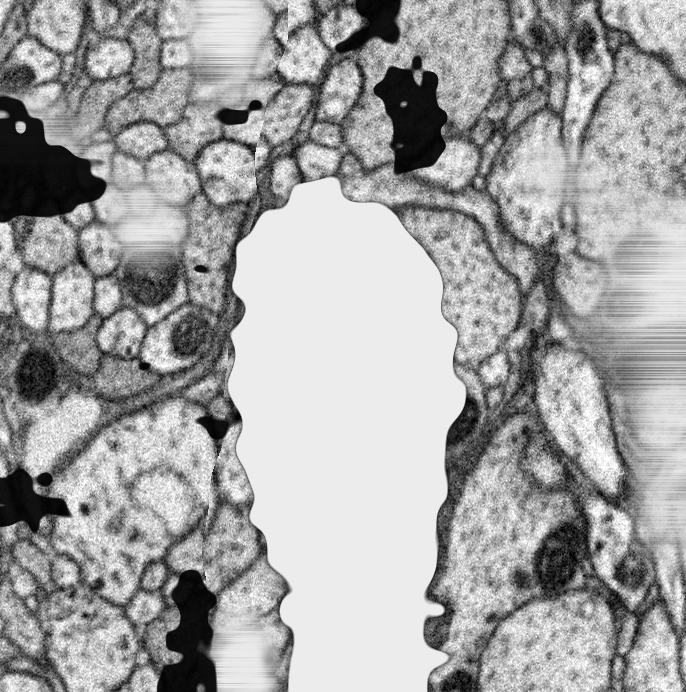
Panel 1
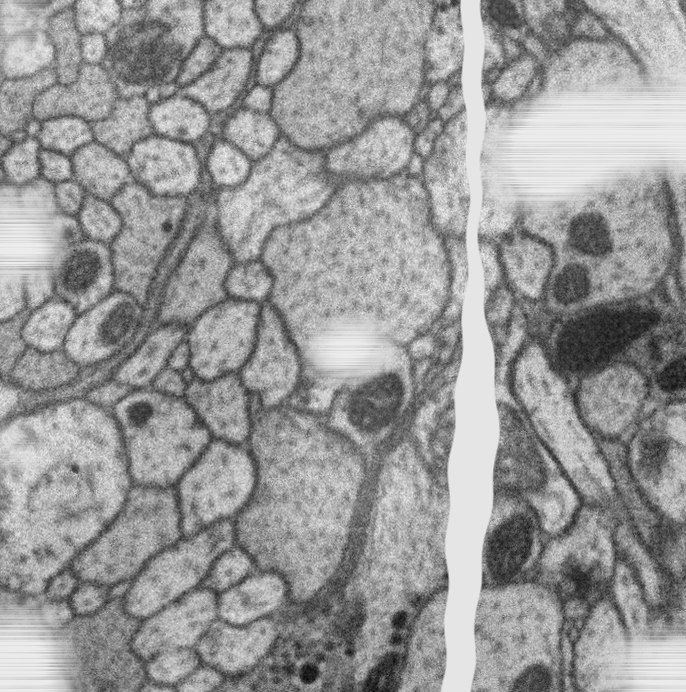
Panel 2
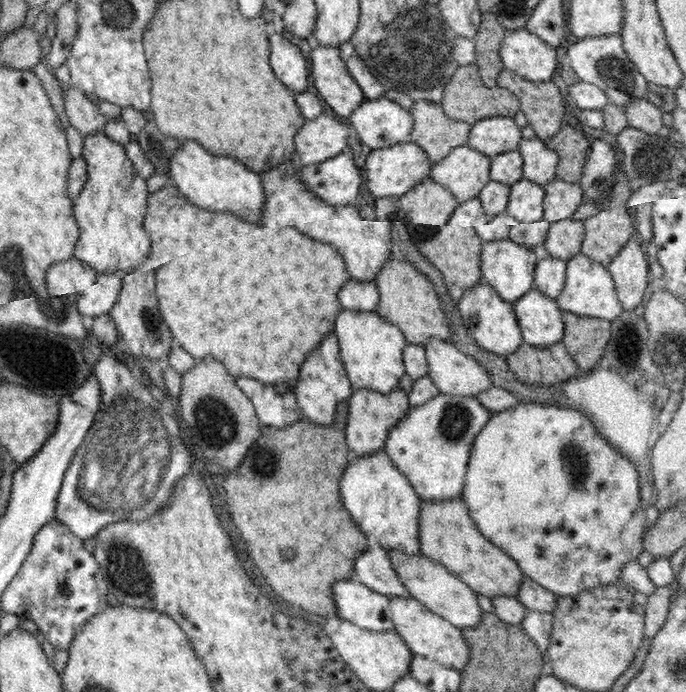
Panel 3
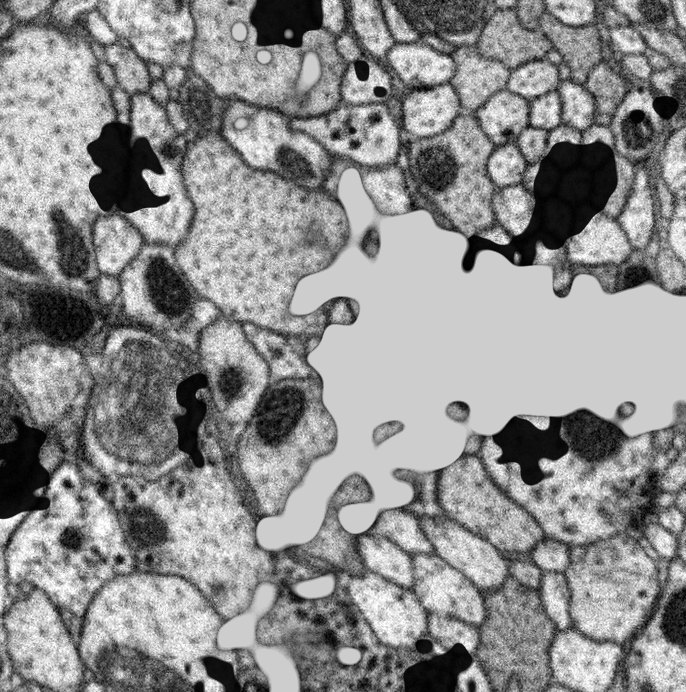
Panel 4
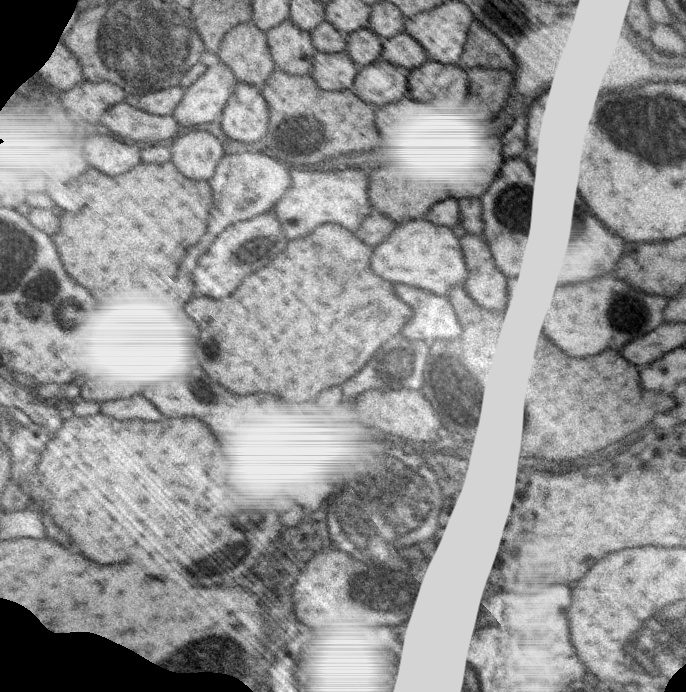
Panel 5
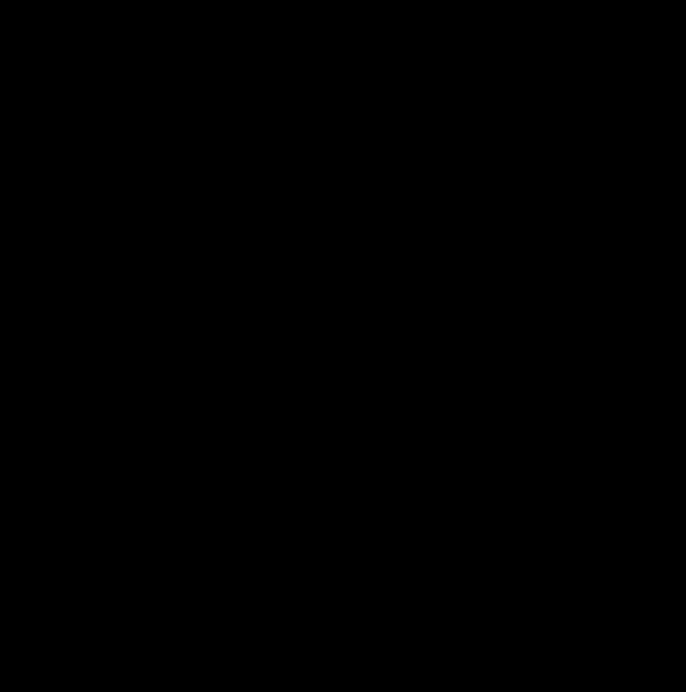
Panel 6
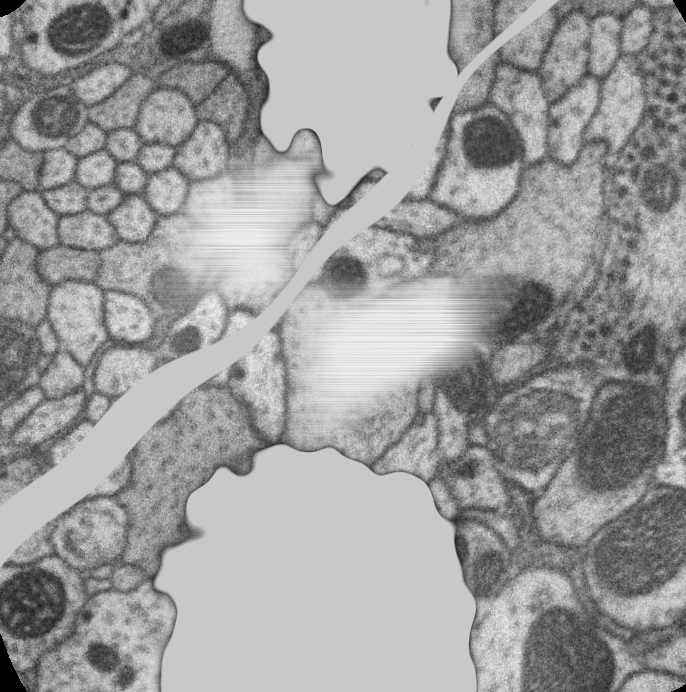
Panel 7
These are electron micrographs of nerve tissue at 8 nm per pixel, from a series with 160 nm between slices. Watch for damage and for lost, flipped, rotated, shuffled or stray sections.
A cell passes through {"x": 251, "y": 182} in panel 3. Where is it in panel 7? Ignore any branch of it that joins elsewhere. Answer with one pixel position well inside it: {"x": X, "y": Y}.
{"x": 259, "y": 379}

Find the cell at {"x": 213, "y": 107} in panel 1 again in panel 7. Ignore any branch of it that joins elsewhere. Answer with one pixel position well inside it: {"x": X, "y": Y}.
{"x": 59, "y": 263}

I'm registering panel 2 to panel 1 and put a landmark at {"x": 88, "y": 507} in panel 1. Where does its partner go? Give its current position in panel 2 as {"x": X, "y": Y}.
{"x": 6, "y": 502}

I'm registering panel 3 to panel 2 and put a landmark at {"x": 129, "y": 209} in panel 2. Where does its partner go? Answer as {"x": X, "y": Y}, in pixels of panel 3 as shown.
{"x": 433, "y": 214}

